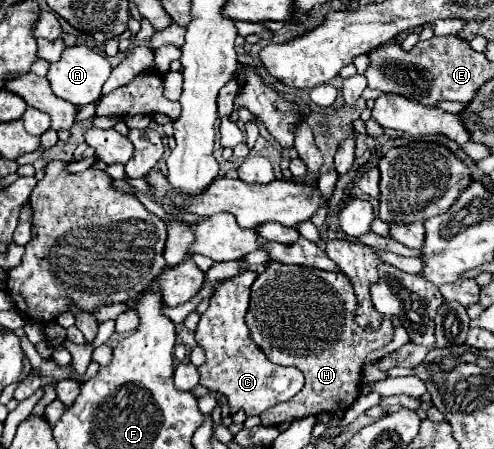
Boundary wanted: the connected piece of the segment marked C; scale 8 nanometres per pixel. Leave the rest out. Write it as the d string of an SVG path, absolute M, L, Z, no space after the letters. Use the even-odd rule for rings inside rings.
M246 269L236 277L218 281L210 297L210 307L200 317L196 329L196 343L206 351L206 361L198 367L200 383L212 391L226 395L232 415L240 409L244 409L246 415L260 415L272 405L292 399L304 387L304 375L300 373L300 369L270 363L250 337L244 315L250 301L250 285L254 283L256 275L256 271Z

